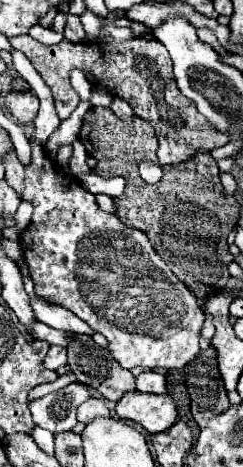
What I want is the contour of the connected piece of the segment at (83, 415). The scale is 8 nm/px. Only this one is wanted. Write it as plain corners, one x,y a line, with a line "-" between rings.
90,397
88,401
84,401
80,407
78,407
78,421
80,423
90,423
94,417
106,417
108,415
108,407
104,405
102,399
94,399

